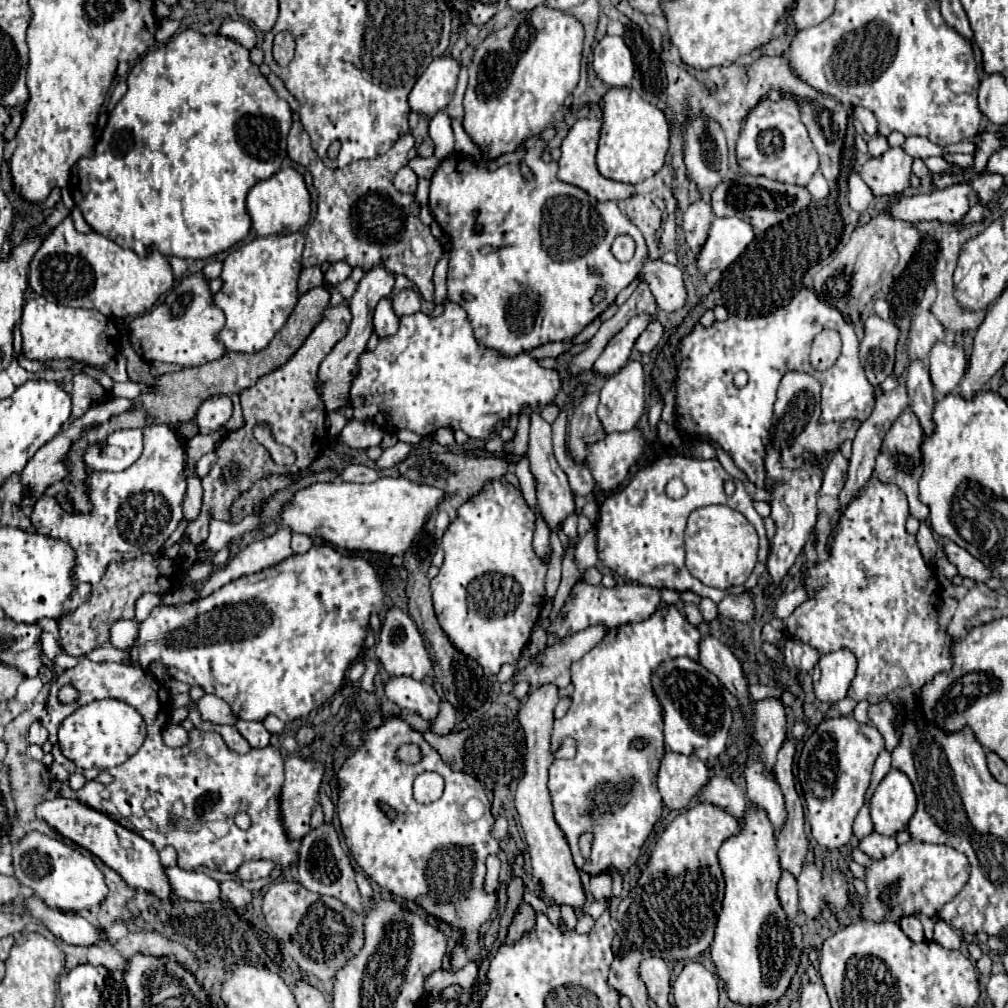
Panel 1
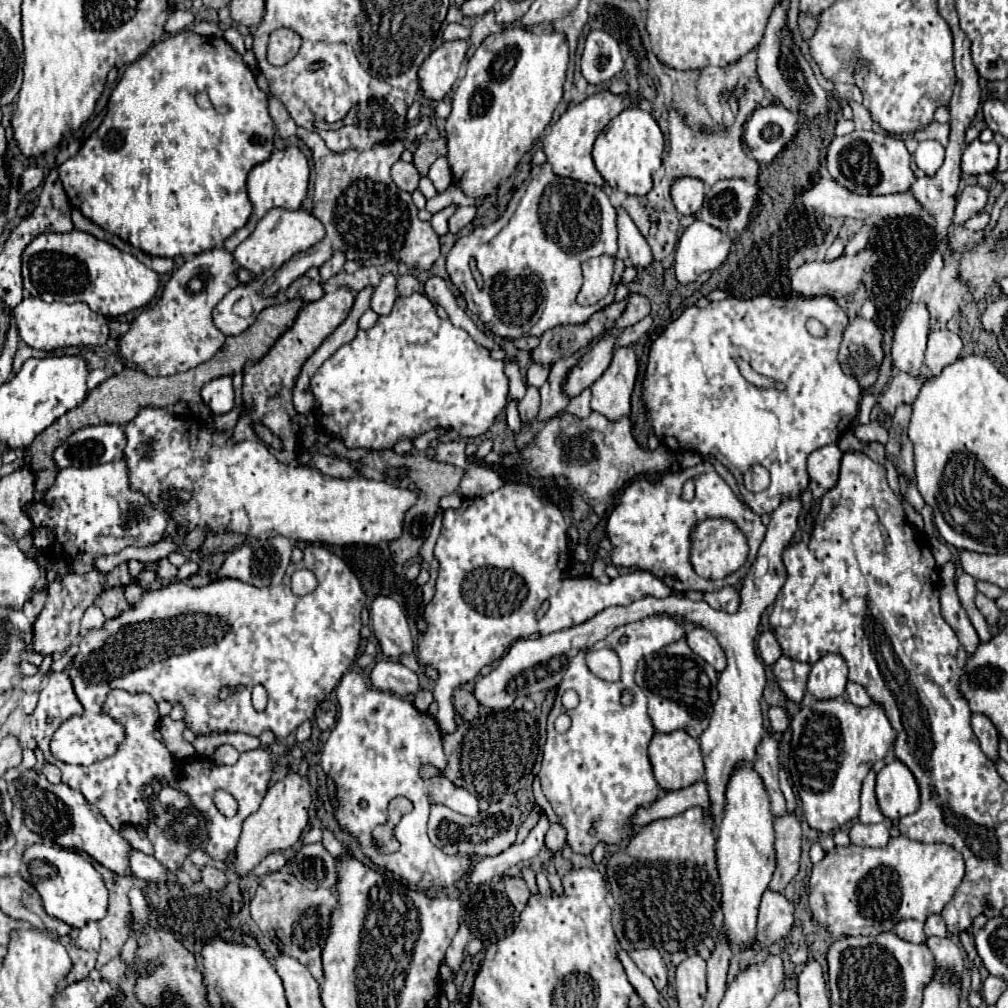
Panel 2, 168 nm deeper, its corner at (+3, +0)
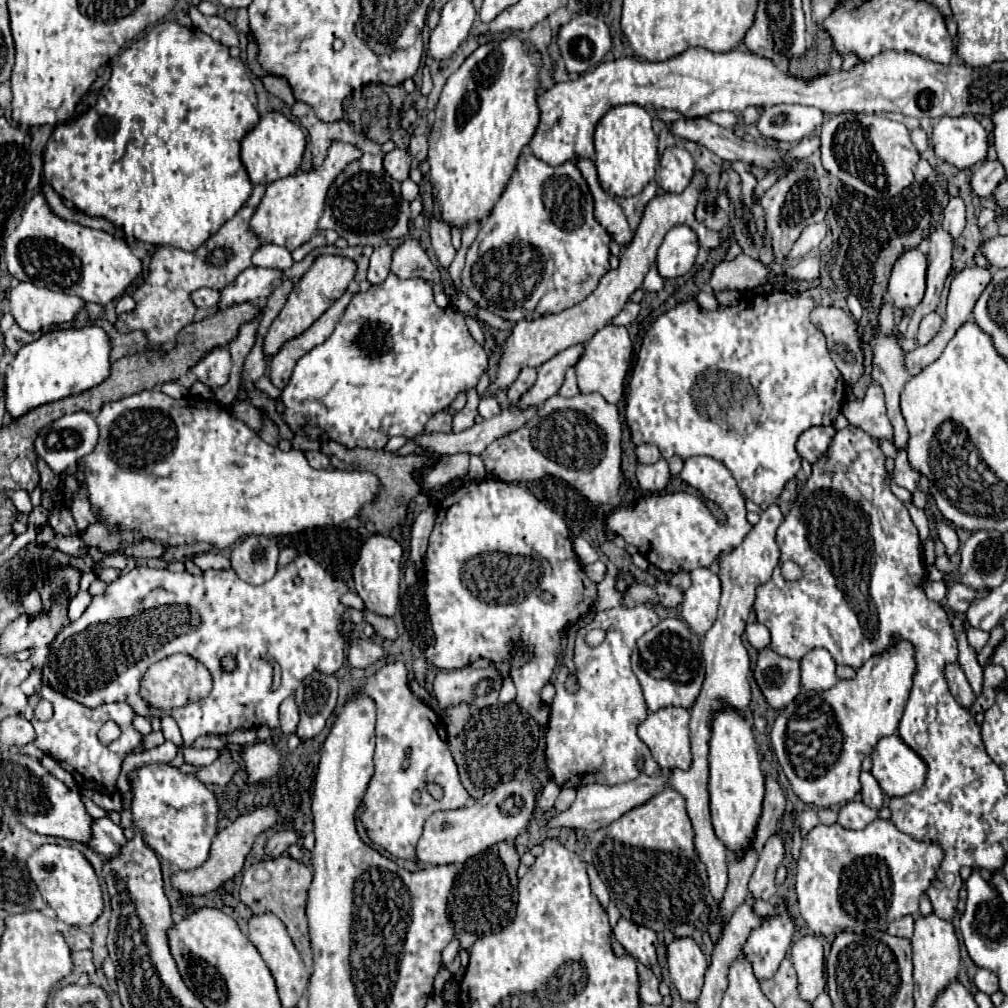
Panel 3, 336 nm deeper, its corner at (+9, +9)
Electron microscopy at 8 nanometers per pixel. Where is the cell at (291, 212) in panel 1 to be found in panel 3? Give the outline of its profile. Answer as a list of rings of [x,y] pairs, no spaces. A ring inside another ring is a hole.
[[[267,112],[259,118],[259,122],[249,130],[249,134],[241,142],[241,160],[249,172],[253,184],[271,184],[279,178],[295,174],[301,166],[305,150],[305,136],[301,128],[285,118],[281,112]]]

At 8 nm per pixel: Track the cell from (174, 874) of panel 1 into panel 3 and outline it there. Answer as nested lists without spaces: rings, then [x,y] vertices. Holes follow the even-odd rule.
[[[99,818],[93,820],[91,824],[91,842],[87,844],[91,850],[113,858],[119,854],[121,846],[127,842],[127,838],[123,836],[123,828],[117,826],[115,822],[111,822],[109,818]]]

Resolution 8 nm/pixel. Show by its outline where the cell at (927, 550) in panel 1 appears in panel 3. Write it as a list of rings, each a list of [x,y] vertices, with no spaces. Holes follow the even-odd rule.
[[[897,450],[897,456],[895,456],[895,468],[893,468],[893,482],[897,486],[903,486],[910,493],[914,493],[919,486],[919,472],[915,472],[909,464],[909,458],[907,458],[907,452],[905,450]]]

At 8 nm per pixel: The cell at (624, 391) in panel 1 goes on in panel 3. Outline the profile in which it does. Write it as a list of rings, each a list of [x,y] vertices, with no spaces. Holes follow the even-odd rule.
[[[607,324],[601,330],[597,330],[593,334],[593,338],[589,338],[585,342],[585,350],[579,358],[579,362],[575,364],[577,370],[577,382],[579,382],[579,390],[583,394],[589,392],[597,392],[601,394],[607,402],[617,404],[623,396],[623,388],[625,388],[625,376],[629,372],[629,366],[632,365],[634,351],[631,338],[627,334],[625,326],[615,326],[615,324]]]

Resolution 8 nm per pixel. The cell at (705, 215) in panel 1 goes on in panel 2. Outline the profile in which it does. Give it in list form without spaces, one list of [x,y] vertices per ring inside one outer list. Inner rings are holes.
[[[693,177],[677,179],[671,187],[671,197],[673,197],[673,203],[679,213],[683,213],[687,217],[697,215],[701,211],[701,203],[705,197],[703,183]]]

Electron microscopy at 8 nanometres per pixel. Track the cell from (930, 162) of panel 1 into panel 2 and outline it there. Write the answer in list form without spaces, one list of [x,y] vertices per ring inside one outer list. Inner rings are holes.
[[[973,141],[961,157],[961,171],[969,175],[979,175],[979,173],[991,173],[999,163],[999,145],[995,141],[991,143],[981,143]]]

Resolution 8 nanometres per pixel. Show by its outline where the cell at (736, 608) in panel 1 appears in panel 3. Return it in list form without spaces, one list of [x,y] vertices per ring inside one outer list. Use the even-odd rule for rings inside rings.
[[[709,568],[691,570],[691,586],[683,592],[681,614],[693,632],[705,634],[717,616],[721,582]]]

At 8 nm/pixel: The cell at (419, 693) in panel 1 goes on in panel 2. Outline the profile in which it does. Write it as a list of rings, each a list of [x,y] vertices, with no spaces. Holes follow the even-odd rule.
[[[383,659],[375,663],[371,671],[371,683],[381,691],[389,691],[407,699],[415,699],[415,695],[419,693],[417,675],[409,671],[405,665],[391,659]]]

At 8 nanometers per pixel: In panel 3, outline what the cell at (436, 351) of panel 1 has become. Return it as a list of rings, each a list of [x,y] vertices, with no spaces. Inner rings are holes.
[[[389,274],[385,282],[371,286],[367,292],[353,294],[327,342],[299,358],[289,384],[281,392],[285,406],[281,418],[299,436],[333,440],[345,448],[385,448],[393,436],[413,438],[423,432],[427,420],[435,412],[445,410],[461,390],[477,386],[485,370],[487,354],[469,334],[463,314],[451,310],[451,306],[439,308],[427,280],[401,280]]]

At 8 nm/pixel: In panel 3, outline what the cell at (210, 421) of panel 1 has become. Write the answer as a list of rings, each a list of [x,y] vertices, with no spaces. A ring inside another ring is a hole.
[[[213,348],[211,352],[207,352],[195,366],[193,372],[197,374],[197,378],[211,386],[211,390],[217,390],[219,386],[223,386],[229,378],[231,372],[231,356],[227,348]]]

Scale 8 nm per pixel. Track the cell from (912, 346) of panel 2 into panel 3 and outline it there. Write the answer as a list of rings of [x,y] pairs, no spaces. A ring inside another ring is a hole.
[[[921,246],[905,250],[889,276],[889,296],[895,308],[915,308],[925,294],[925,272],[927,272],[927,254]]]

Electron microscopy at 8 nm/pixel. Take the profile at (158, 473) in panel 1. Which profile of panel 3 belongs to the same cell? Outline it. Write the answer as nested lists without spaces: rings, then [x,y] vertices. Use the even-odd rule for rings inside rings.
[[[83,488],[77,490],[77,494],[75,494],[73,502],[69,504],[69,508],[71,508],[71,512],[73,512],[73,518],[75,518],[75,522],[77,522],[79,532],[83,532],[89,524],[95,524],[95,522],[99,520],[99,516],[91,510],[91,504],[89,504],[87,494],[85,494]]]

